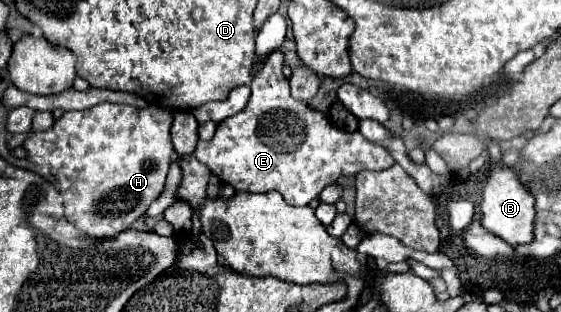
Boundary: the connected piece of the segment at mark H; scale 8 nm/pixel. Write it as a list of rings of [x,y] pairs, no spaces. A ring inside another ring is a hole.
[[[100,103],[82,111],[66,111],[52,129],[42,133],[32,133],[24,147],[28,149],[28,159],[38,165],[48,165],[52,175],[60,183],[60,193],[64,197],[66,219],[90,237],[114,237],[128,229],[138,217],[142,217],[150,203],[164,189],[164,179],[172,163],[172,141],[170,141],[172,113],[168,109],[150,105],[138,109],[120,103]]]

